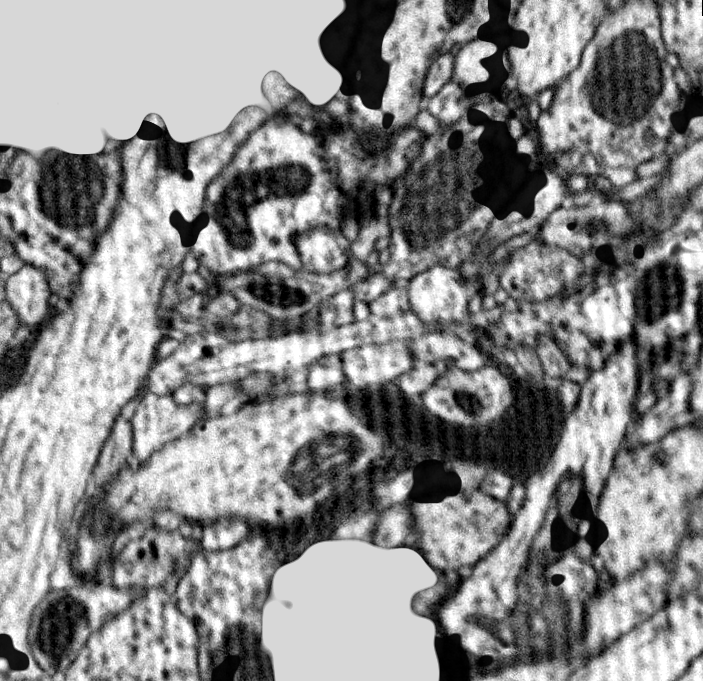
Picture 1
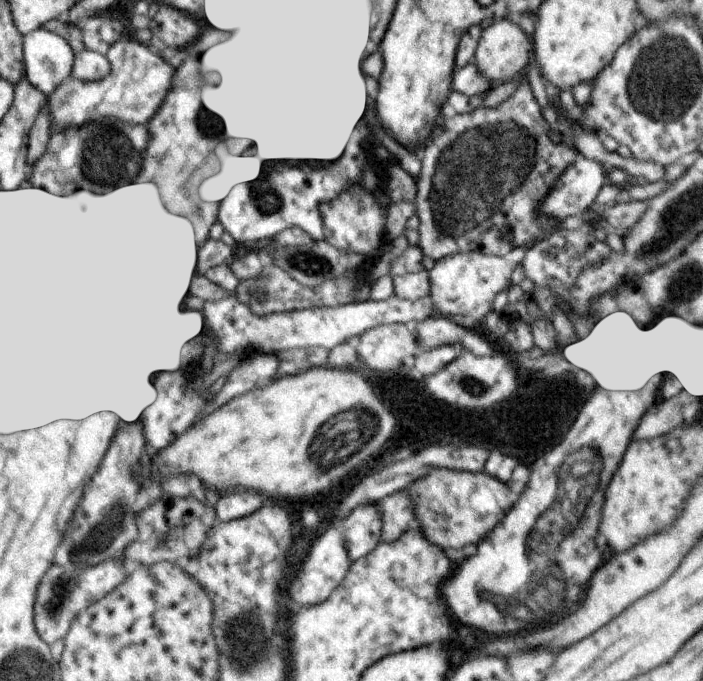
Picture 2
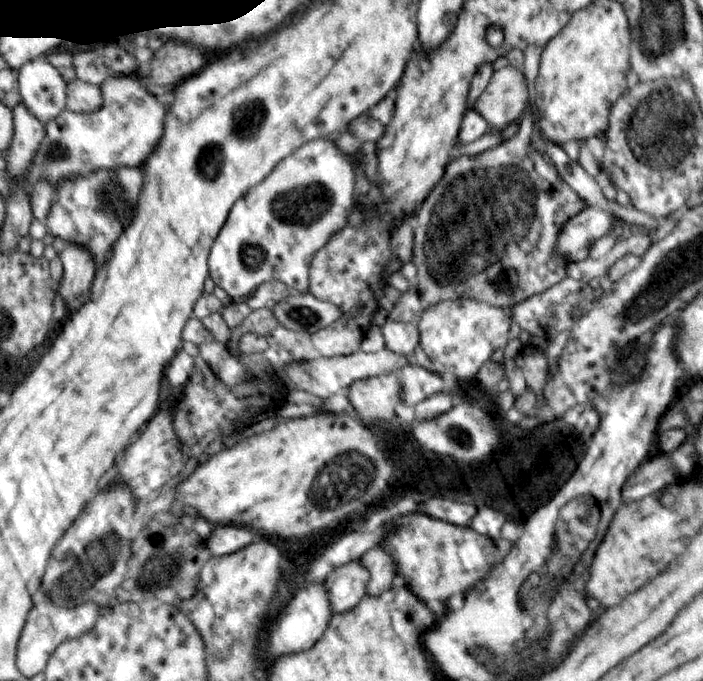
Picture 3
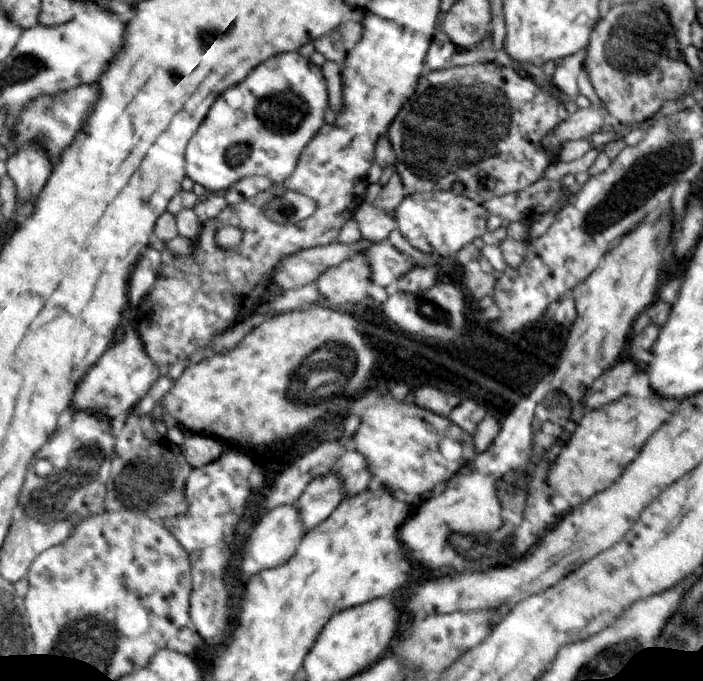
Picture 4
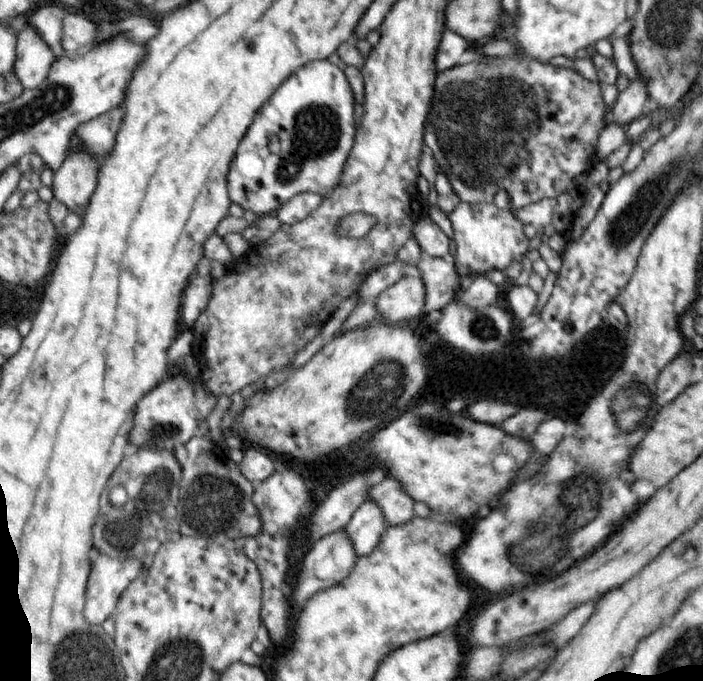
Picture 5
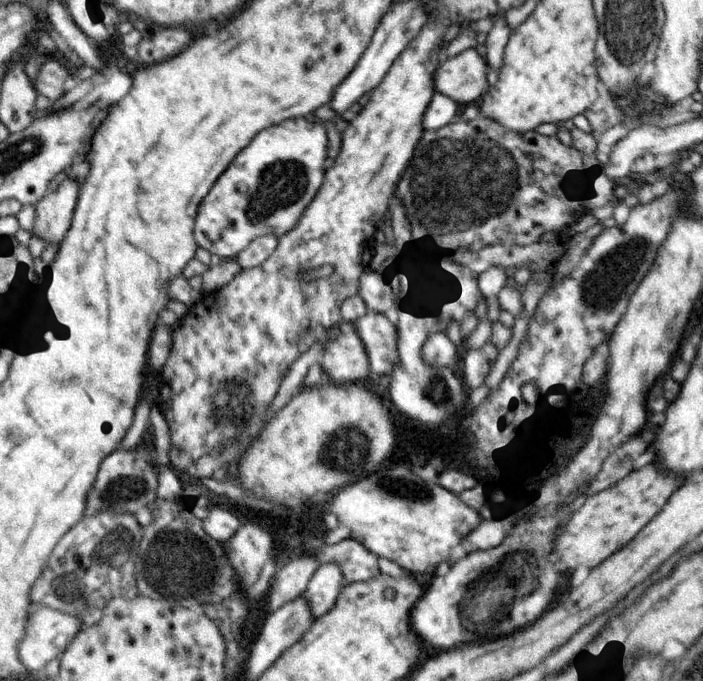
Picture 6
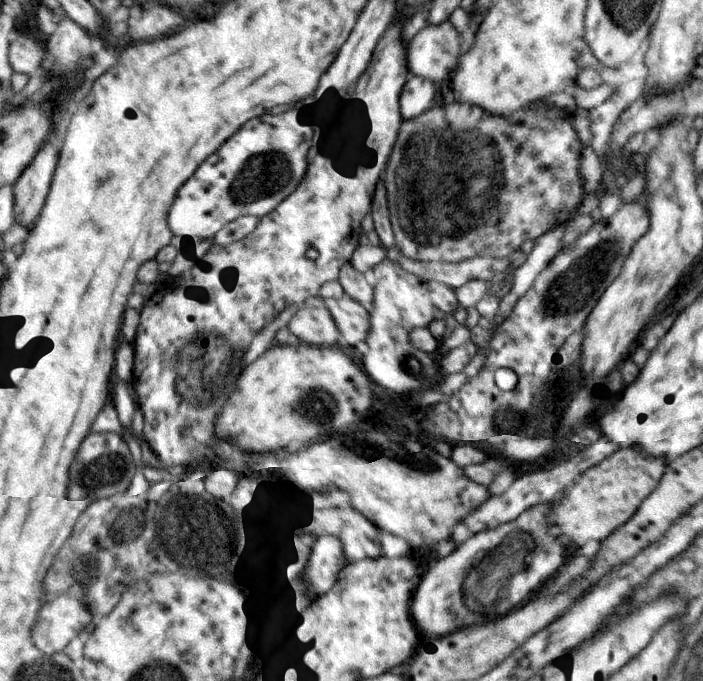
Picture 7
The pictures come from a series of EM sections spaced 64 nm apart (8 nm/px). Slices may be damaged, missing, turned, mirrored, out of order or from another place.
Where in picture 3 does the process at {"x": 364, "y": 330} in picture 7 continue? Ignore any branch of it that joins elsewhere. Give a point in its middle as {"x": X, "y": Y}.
{"x": 417, "y": 383}

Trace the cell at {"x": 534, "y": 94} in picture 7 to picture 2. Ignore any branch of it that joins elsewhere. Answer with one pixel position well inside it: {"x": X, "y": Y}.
{"x": 593, "y": 10}

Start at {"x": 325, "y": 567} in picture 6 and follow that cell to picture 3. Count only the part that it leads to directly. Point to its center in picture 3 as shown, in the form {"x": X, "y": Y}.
{"x": 348, "y": 584}

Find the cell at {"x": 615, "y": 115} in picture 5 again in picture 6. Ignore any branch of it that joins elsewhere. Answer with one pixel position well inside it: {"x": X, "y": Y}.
{"x": 649, "y": 139}

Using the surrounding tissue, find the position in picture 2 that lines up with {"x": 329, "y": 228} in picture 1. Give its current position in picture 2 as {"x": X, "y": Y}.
{"x": 362, "y": 201}

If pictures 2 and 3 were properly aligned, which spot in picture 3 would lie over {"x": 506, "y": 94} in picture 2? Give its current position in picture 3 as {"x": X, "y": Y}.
{"x": 512, "y": 140}

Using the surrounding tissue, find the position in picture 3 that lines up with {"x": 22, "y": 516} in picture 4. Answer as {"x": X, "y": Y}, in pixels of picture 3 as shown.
{"x": 36, "y": 607}

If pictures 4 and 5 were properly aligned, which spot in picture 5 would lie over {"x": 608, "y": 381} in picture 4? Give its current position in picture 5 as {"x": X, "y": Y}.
{"x": 682, "y": 368}

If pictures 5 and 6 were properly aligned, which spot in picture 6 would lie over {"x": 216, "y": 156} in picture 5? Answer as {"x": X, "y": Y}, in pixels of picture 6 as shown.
{"x": 187, "y": 202}

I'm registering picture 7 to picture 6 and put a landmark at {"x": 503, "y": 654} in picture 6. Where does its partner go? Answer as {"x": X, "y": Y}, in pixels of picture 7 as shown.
{"x": 515, "y": 630}

